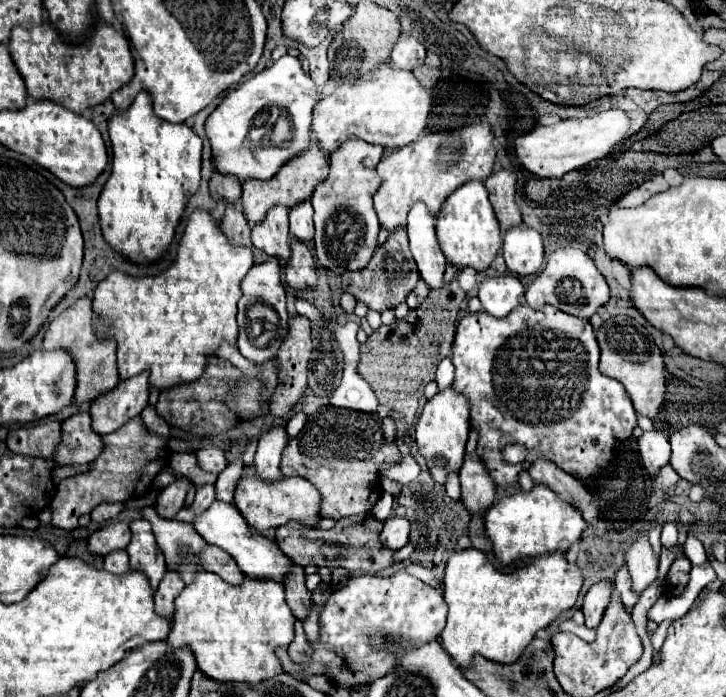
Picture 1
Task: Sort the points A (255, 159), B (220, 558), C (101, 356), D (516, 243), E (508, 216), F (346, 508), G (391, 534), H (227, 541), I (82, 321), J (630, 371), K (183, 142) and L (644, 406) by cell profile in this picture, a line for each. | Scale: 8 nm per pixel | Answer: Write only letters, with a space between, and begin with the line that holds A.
A
B
C I
D
E
F
G
H
J L
K

